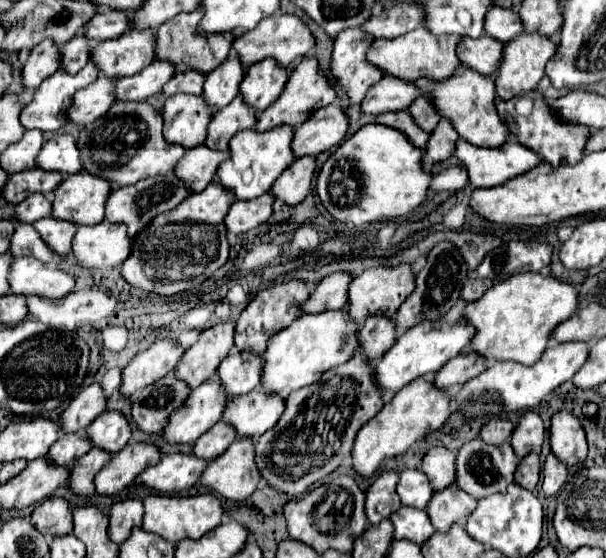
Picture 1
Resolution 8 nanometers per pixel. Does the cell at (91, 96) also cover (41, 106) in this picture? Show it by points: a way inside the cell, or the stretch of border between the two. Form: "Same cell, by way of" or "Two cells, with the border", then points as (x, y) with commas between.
Two cells, with the border (68, 120), (68, 109), (71, 107), (74, 95), (79, 90), (95, 82), (95, 80), (98, 80), (101, 74)

